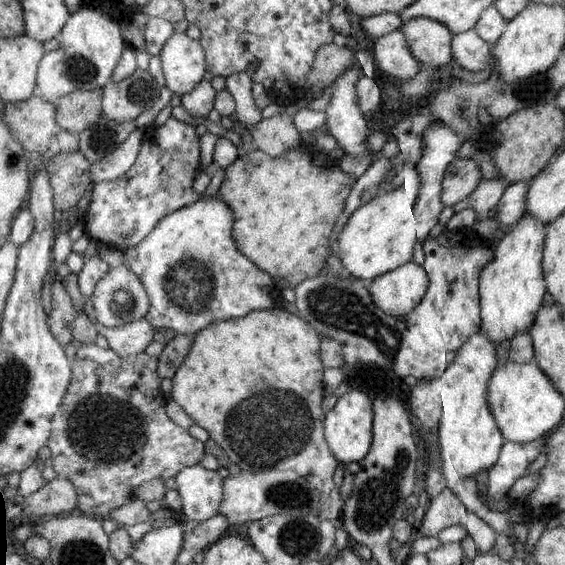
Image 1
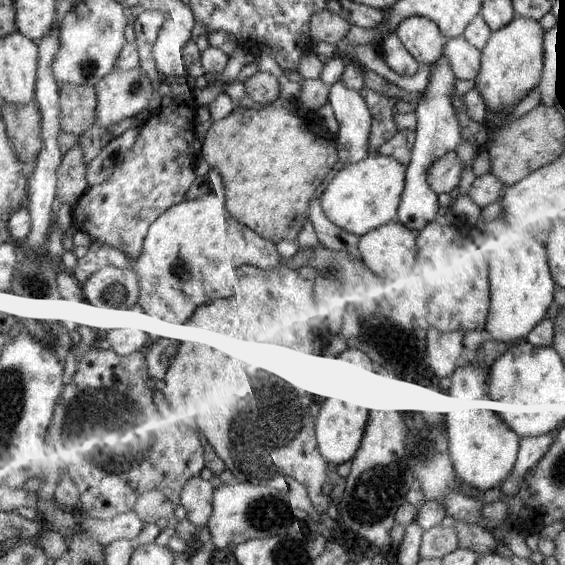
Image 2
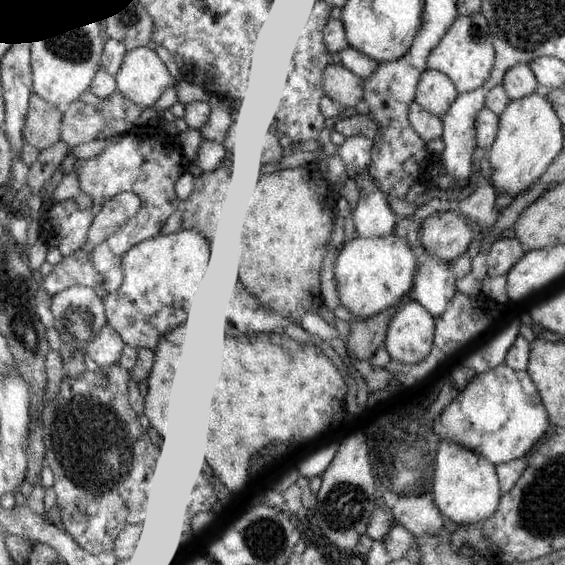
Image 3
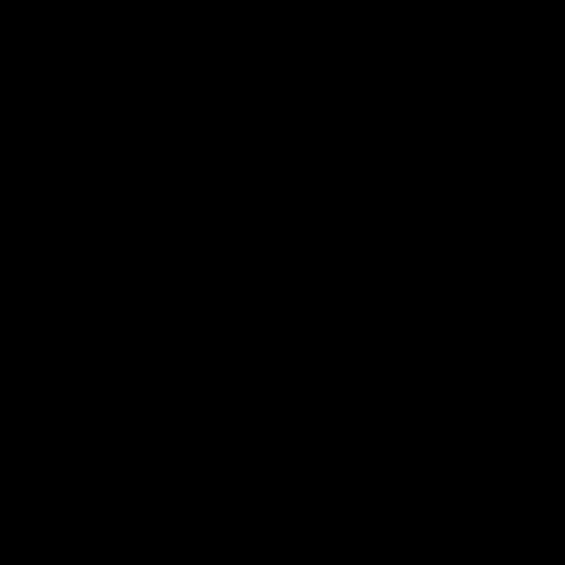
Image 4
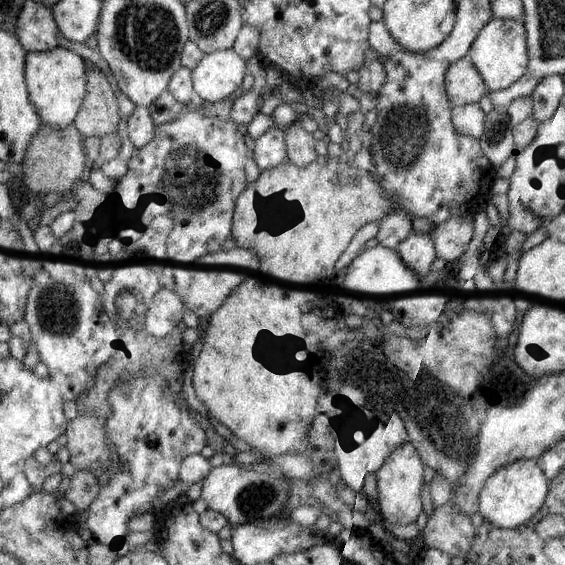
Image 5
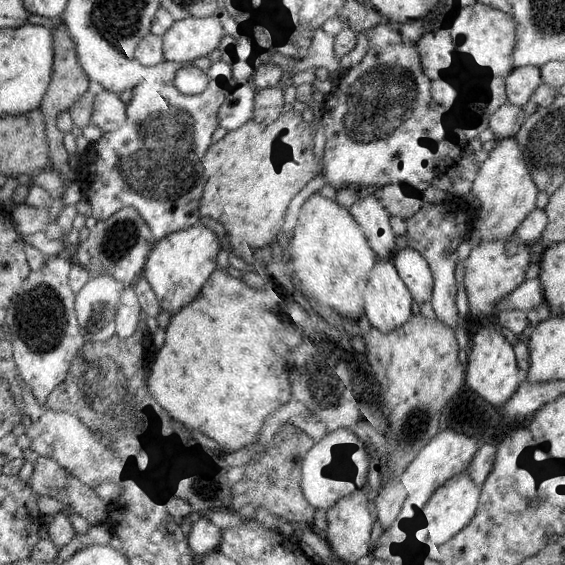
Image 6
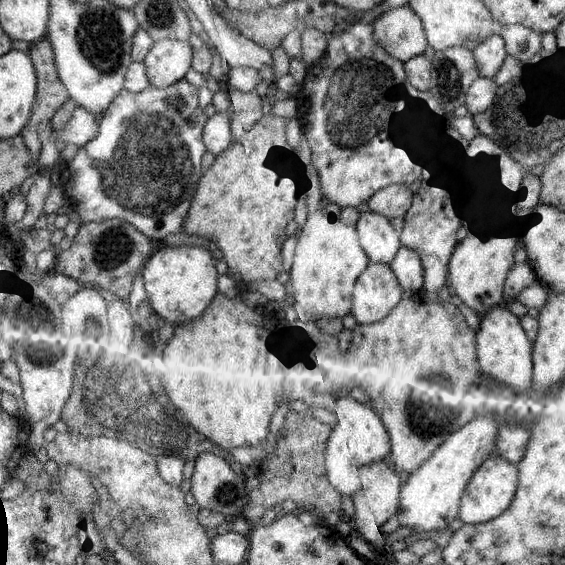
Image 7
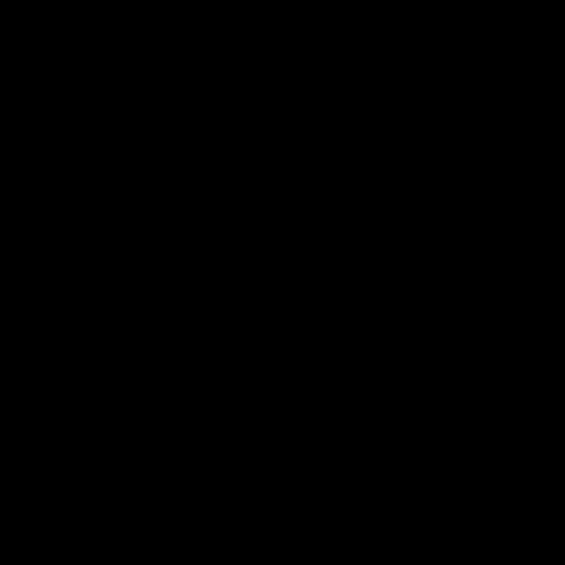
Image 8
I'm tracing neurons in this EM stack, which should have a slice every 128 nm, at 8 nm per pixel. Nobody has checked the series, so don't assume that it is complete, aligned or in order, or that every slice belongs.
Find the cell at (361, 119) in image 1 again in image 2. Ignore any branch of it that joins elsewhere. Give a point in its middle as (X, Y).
(355, 118)

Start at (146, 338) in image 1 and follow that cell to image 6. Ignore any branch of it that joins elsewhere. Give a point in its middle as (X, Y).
(129, 318)

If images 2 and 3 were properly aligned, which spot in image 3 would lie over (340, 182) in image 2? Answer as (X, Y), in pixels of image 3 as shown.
(356, 252)

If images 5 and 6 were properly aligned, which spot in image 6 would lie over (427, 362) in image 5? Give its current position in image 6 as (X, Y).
(391, 381)

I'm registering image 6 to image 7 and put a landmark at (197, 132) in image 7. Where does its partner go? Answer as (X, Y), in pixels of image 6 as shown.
(209, 112)

